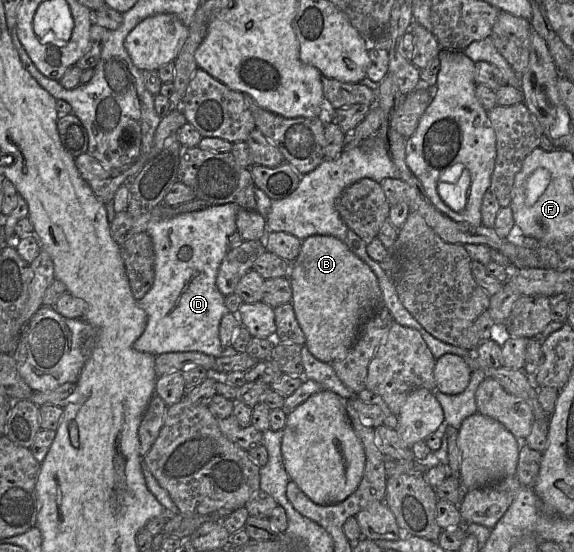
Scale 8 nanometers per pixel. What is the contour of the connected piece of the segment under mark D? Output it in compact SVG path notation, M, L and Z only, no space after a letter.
M233 203L212 205L148 224L146 232L154 247L155 278L151 289L138 301L147 314L147 325L133 344L135 350L154 356L168 352L201 352L214 357L225 354L227 349L221 345L219 326L228 310L225 296L217 288L216 278L222 260L229 251L229 237L237 231L236 217L240 209L239 205Z

